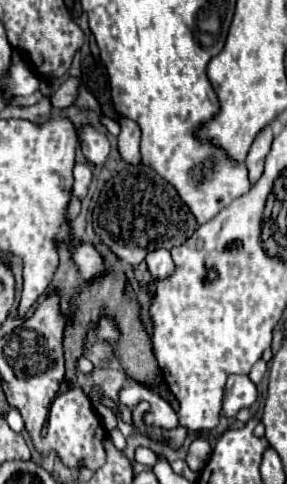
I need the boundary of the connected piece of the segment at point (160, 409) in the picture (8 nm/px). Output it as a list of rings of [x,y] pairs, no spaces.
[[[130,384],[130,386],[122,388],[120,394],[140,394],[142,400],[148,400],[150,410],[142,418],[144,424],[148,424],[148,426],[160,426],[164,430],[174,430],[178,426],[178,418],[176,418],[176,412],[172,410],[172,406],[166,400],[162,400],[158,394],[154,394],[152,390],[148,390],[146,386],[142,386],[142,384]]]

